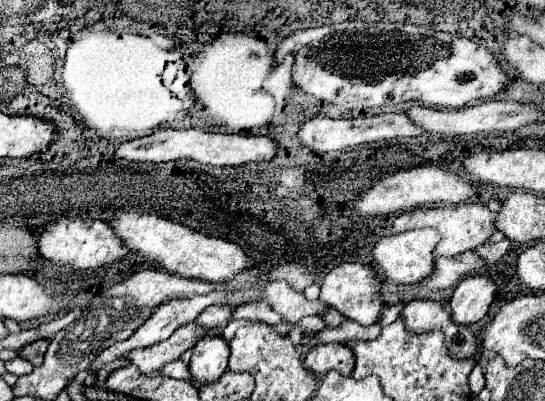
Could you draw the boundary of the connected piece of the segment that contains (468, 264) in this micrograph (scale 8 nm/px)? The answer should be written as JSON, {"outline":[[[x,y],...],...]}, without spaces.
{"outline":[[[463,252],[459,256],[453,256],[453,258],[445,258],[445,256],[439,256],[435,258],[435,270],[429,278],[421,280],[419,284],[421,286],[427,286],[427,288],[449,288],[453,286],[455,282],[459,282],[465,274],[471,274],[475,270],[479,270],[485,262],[481,258],[477,258],[473,252]]]}

